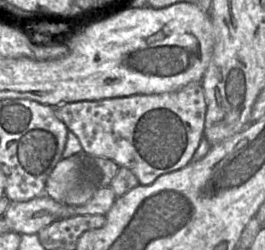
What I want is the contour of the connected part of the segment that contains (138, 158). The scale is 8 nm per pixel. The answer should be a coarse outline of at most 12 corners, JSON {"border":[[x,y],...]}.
{"border":[[201,82],[54,108],[140,185],[191,162]]}

